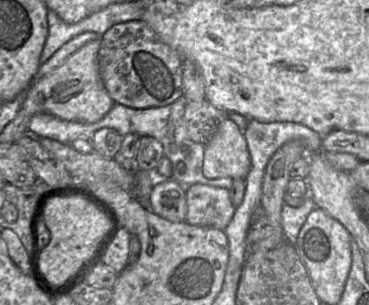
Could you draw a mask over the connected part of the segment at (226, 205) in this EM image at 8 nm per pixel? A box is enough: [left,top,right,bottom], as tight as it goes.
[186,184,236,230]

